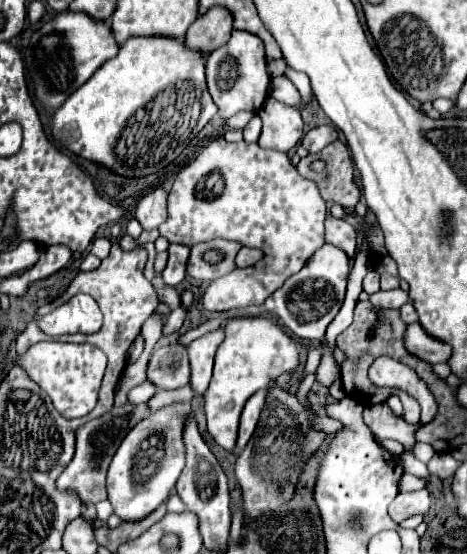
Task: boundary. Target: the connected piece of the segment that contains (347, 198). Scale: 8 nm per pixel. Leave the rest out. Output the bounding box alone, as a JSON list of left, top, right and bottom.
[296,141,361,209]

